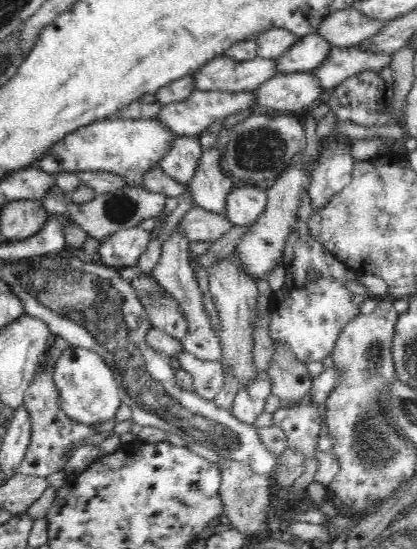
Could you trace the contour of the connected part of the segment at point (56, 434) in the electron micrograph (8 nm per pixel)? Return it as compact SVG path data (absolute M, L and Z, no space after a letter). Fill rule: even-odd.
M50 348L41 356L39 366L35 371L32 383L28 386L25 396L23 397L23 406L28 408L31 422L31 438L24 459L20 461L20 467L16 473L29 476L48 477L56 471L63 471L68 463L68 456L72 455L74 449L80 447L80 441L92 437L94 424L86 425L68 418L68 415L61 409L60 394L54 384L54 365L58 361L62 350ZM65 455L65 456L63 456Z

